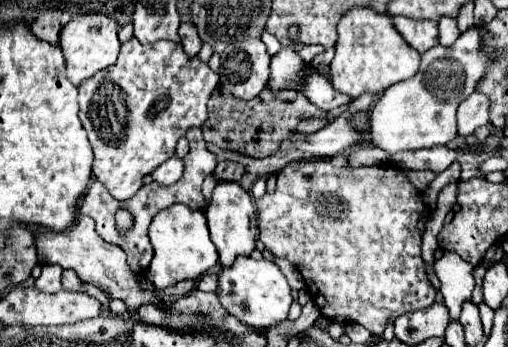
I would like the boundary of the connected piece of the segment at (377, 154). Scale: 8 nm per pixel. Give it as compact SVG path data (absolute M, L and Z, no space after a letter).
M373 146L355 148L349 154L349 164L351 166L385 166L387 164L387 154L379 148L373 148Z

